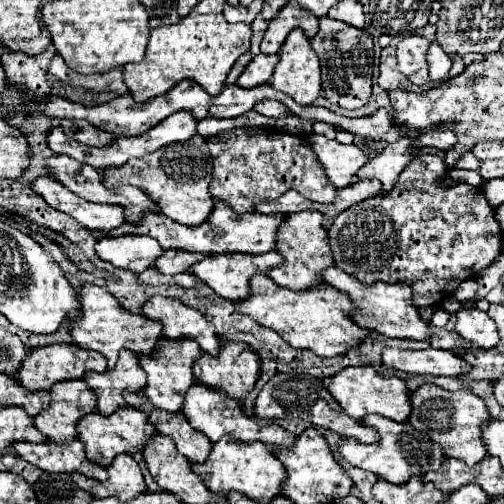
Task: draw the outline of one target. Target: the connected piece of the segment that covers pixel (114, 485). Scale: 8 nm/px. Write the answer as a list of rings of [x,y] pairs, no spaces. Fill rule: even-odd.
[[[123,453],[119,457],[115,457],[115,465],[111,465],[109,471],[109,479],[107,481],[95,481],[95,479],[87,479],[79,473],[73,475],[73,481],[87,493],[91,493],[97,499],[103,497],[117,497],[119,501],[131,501],[137,495],[147,491],[147,485],[143,481],[143,473],[137,465],[137,461]]]

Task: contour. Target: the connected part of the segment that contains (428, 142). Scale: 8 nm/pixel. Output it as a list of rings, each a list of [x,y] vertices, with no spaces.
[[[435,129],[421,133],[415,139],[415,147],[435,147],[439,151],[449,151],[457,142],[456,135],[449,129]]]

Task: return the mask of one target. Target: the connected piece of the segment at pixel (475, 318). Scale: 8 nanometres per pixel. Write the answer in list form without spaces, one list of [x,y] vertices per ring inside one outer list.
[[[477,307],[461,309],[457,313],[455,333],[459,333],[463,339],[467,339],[483,349],[497,347],[497,343],[499,343],[495,321],[485,311],[481,311]]]

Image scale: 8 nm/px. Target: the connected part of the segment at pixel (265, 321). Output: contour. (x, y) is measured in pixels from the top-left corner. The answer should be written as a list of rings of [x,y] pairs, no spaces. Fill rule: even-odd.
[[[253,275],[249,281],[249,289],[249,297],[237,301],[235,307],[243,315],[255,319],[259,325],[277,331],[295,349],[309,349],[319,357],[335,357],[357,347],[361,339],[371,333],[349,321],[347,309],[351,309],[351,303],[347,301],[347,297],[343,297],[343,293],[331,289],[331,285],[291,291],[287,287],[279,287],[267,275]]]

